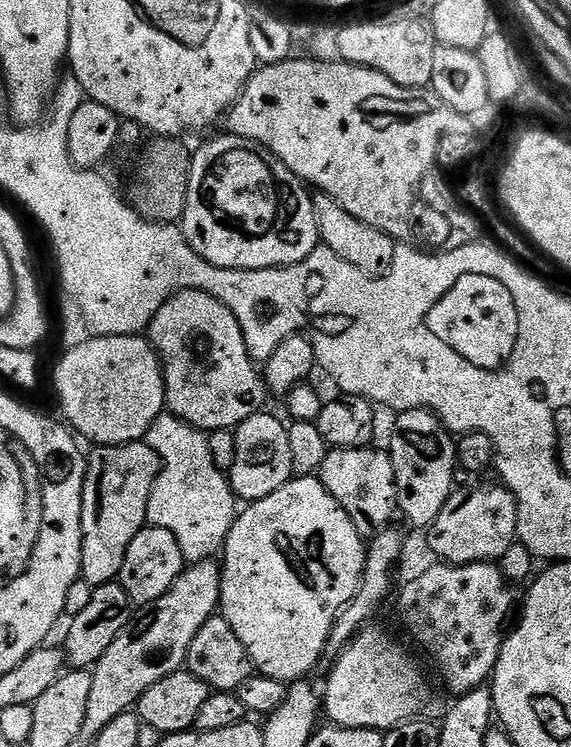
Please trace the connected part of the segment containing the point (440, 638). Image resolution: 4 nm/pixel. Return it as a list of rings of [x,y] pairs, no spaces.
[[[443,562],[433,563],[433,568],[428,568],[421,574],[417,580],[412,580],[400,592],[400,620],[408,627],[408,632],[429,652],[430,655],[436,656],[436,660],[440,663],[440,676],[444,679],[444,684],[450,691],[455,694],[463,694],[481,688],[489,683],[490,677],[496,670],[496,663],[500,657],[500,651],[506,639],[506,627],[504,623],[513,616],[518,608],[518,596],[516,600],[516,592],[513,585],[500,573],[499,567],[495,563],[489,562],[486,564],[445,564]]]

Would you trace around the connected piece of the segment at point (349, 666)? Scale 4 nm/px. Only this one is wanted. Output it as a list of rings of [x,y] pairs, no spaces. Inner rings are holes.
[[[365,626],[348,643],[347,648],[335,657],[328,685],[322,691],[322,712],[331,723],[343,728],[375,728],[387,730],[396,728],[408,720],[423,717],[432,704],[432,688],[420,669],[420,664],[384,628]]]

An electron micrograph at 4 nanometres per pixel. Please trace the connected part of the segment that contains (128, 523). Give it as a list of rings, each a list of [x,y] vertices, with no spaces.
[[[146,442],[109,444],[95,451],[87,457],[84,473],[80,574],[86,583],[99,586],[119,577],[130,542],[146,527],[150,494],[160,473],[160,456]]]

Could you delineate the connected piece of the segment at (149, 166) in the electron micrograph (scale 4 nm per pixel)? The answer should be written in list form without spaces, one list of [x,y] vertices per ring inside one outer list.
[[[157,137],[150,142],[138,160],[128,198],[135,211],[145,220],[175,223],[184,215],[191,155],[189,149],[186,150],[180,144],[182,142],[173,137]]]

